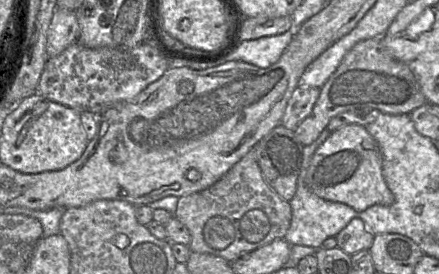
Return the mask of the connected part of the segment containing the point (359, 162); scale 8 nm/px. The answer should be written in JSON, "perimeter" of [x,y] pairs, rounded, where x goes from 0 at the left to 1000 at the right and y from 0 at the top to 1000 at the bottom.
{"perimeter":[[[797,453],[756,482],[720,544],[697,620],[695,668],[722,715],[784,741],[815,774],[850,748],[888,752],[900,719],[875,657],[870,599],[856,511],[829,460]]]}

